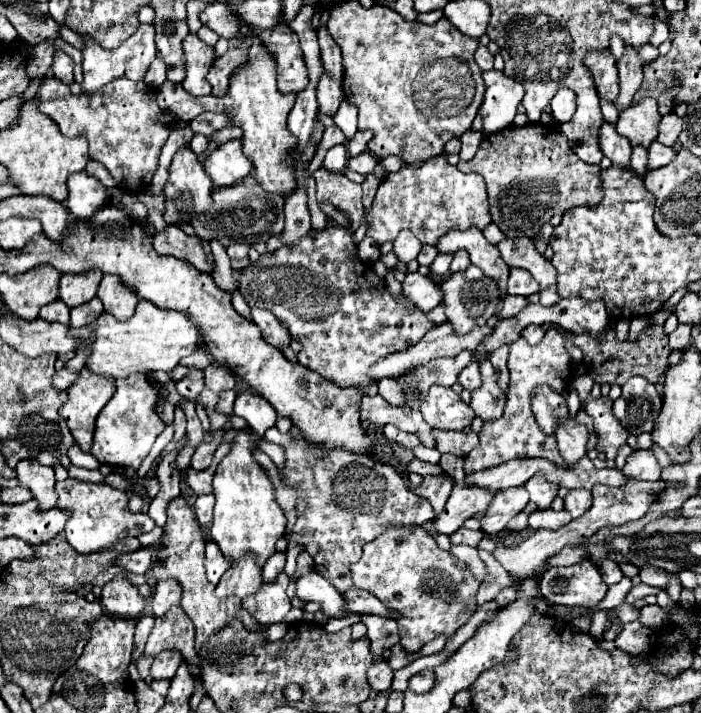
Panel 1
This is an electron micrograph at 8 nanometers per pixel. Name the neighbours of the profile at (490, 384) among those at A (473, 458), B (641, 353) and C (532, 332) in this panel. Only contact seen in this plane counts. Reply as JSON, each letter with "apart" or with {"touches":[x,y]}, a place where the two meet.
{"A":{"touches":[503,410]},"B":"apart","C":"apart"}

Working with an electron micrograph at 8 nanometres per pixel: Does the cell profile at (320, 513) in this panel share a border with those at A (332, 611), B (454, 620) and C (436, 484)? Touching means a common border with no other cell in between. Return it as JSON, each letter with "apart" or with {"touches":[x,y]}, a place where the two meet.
{"A":{"touches":[328,580]},"B":{"touches":[372,540]},"C":{"touches":[417,494]}}

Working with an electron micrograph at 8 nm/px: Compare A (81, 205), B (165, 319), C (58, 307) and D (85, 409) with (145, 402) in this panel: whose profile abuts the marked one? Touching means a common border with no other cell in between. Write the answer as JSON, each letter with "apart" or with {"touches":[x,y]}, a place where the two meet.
{"A":"apart","B":{"touches":[131,374]},"C":"apart","D":{"touches":[98,415]}}

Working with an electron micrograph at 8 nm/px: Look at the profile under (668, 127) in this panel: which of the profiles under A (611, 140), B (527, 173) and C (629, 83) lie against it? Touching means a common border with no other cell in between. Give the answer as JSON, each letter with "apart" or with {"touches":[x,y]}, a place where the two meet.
{"A":"apart","B":"apart","C":"apart"}

